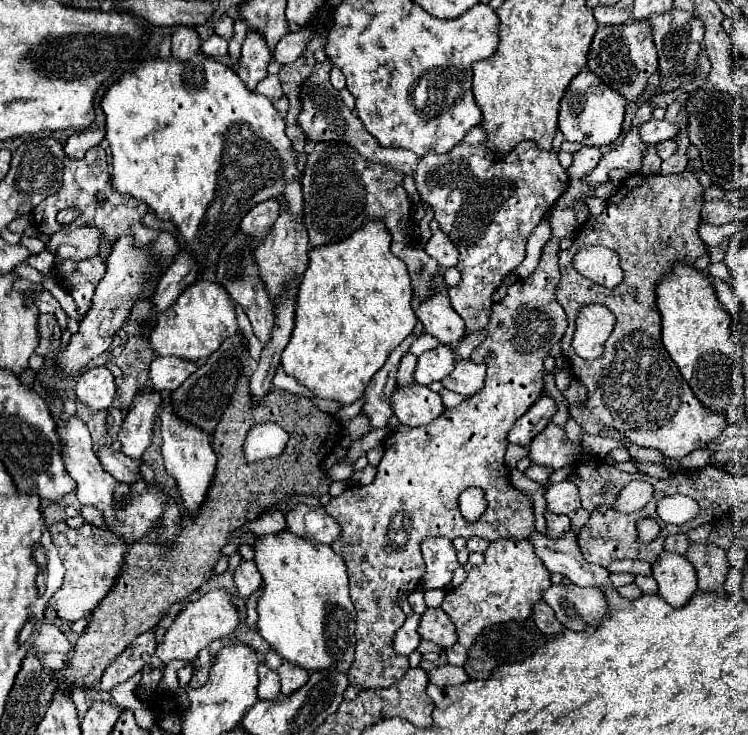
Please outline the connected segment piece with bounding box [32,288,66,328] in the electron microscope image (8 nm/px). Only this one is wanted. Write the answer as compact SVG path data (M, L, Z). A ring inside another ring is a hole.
M34 288L34 298L32 300L36 302L36 306L38 306L40 312L52 312L58 318L60 326L66 328L66 314L64 314L64 310L60 308L60 304L56 302L56 298L50 292L40 290L40 288Z

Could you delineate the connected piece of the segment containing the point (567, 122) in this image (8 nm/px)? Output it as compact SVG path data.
M582 70L566 88L566 94L560 102L560 120L558 128L564 138L570 142L578 142L582 146L606 146L612 144L622 132L626 100L610 90L596 74L590 70Z

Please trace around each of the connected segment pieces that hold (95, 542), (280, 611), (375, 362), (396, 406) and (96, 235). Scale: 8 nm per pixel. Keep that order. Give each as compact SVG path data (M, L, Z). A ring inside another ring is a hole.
M56 522L48 526L52 540L60 552L60 560L66 568L64 584L54 596L50 598L48 606L56 610L58 618L66 622L76 622L80 618L86 618L92 614L92 610L98 606L98 602L108 594L108 590L114 584L114 578L118 576L122 568L122 556L128 546L112 534L106 528L98 528L90 522L84 522L80 528L68 528L64 522Z
M282 530L256 542L254 560L264 580L264 594L258 600L258 632L270 648L306 672L332 666L348 672L356 650L356 608L348 596L348 574L342 556L326 544Z
M368 222L364 228L360 228L358 232L352 234L352 238L346 238L338 244L332 244L332 246L320 246L320 248L312 248L310 250L310 264L308 264L308 270L304 272L304 278L300 282L300 288L298 288L298 298L296 298L296 320L294 320L294 334L288 342L288 346L284 348L282 352L282 368L288 376L296 378L298 384L302 384L304 388L308 388L314 396L318 398L328 398L328 400L336 400L340 404L352 404L356 402L358 398L362 398L362 392L364 388L368 386L368 382L372 380L372 376L384 366L384 362L388 360L388 354L390 350L394 350L414 328L416 324L416 316L412 312L412 306L410 306L410 300L412 300L412 286L410 286L410 276L406 272L406 266L400 258L396 258L392 252L390 252L390 234L388 234L388 228L384 226L384 222Z
M398 386L392 394L392 410L406 426L424 426L444 412L442 396L428 386Z
M76 228L76 230L58 230L50 236L46 250L56 258L72 258L84 260L98 254L100 246L100 230L96 228Z

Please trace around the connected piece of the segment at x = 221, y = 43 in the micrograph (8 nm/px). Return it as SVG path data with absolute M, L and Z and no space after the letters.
M212 34L204 44L202 44L202 50L212 56L212 58L222 58L228 54L228 42L224 38L220 38L218 34Z

